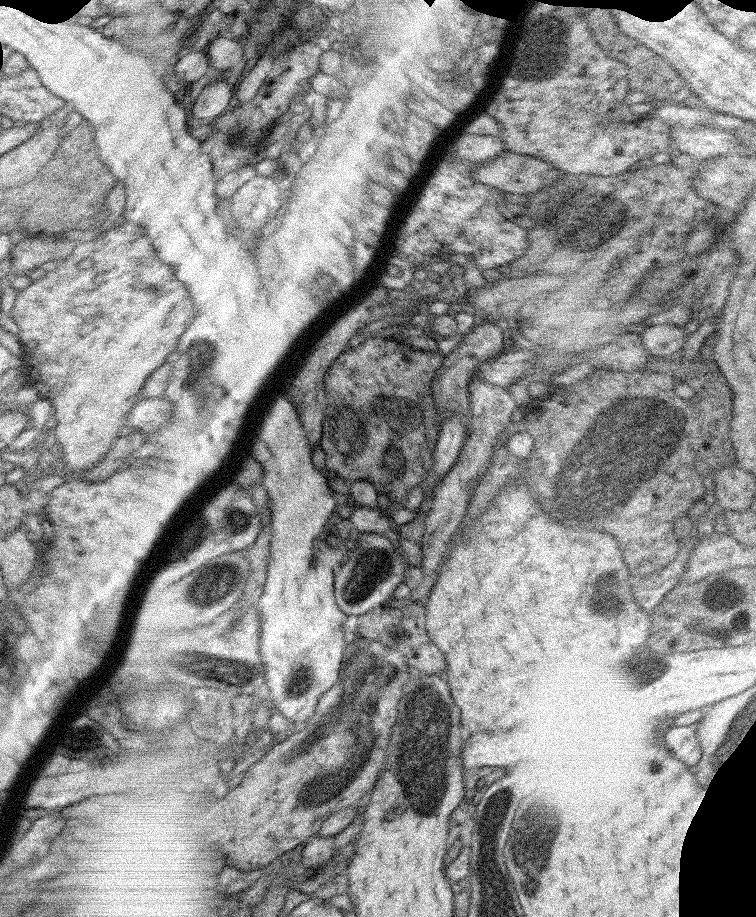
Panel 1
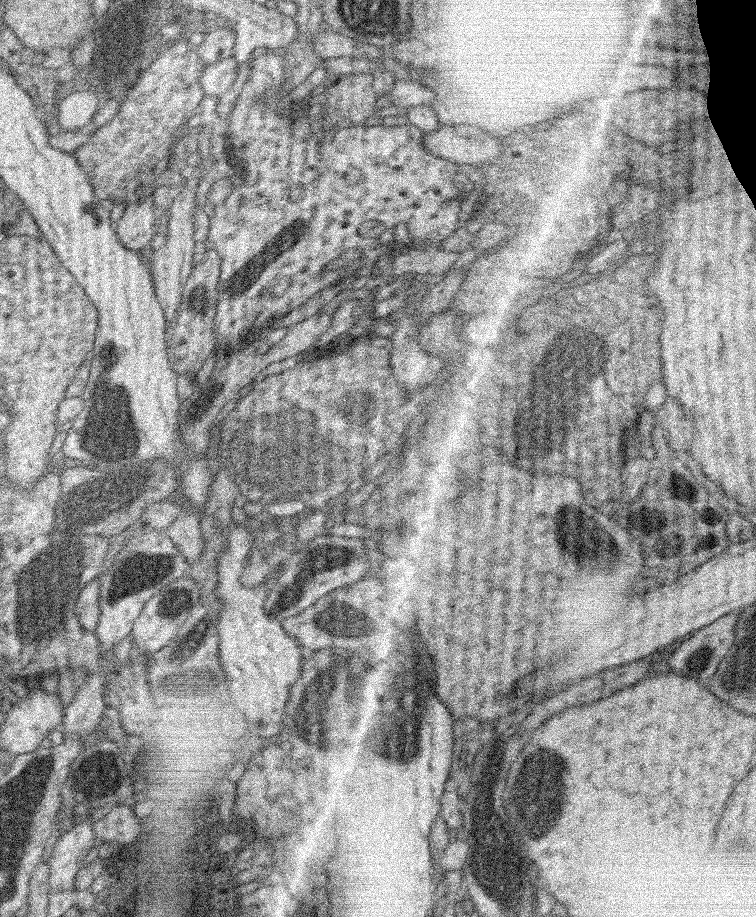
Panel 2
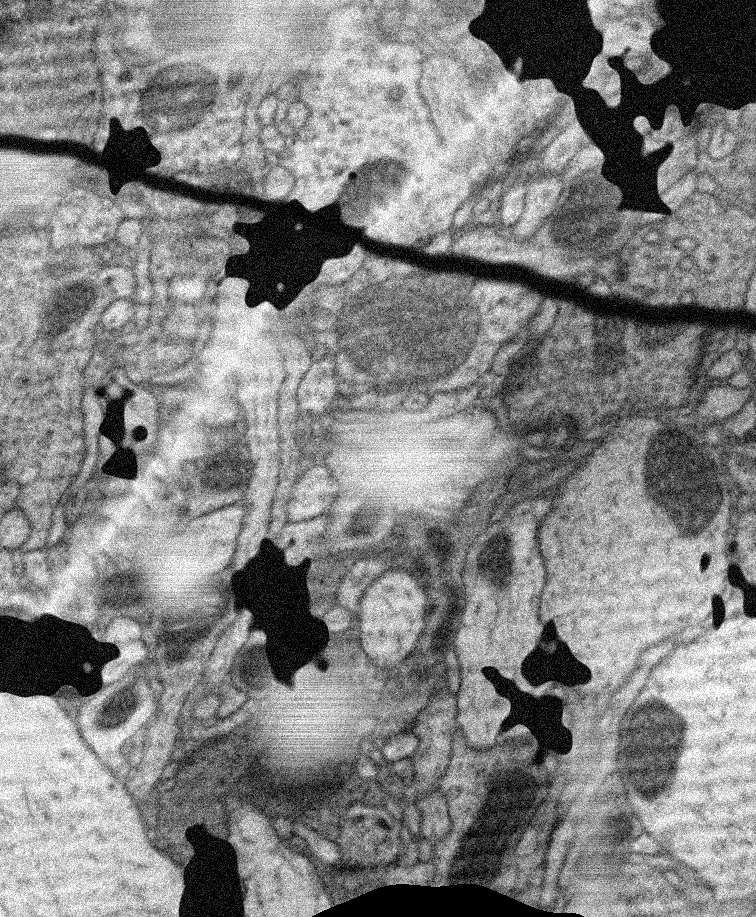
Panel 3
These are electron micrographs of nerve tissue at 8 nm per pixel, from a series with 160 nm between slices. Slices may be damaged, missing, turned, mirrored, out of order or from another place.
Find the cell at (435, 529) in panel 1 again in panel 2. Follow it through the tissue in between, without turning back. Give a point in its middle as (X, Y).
(439, 337)

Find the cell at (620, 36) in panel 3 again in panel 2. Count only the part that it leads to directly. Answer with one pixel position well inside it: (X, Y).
(466, 145)

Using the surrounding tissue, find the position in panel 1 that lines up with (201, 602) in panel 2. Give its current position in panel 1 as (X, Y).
(265, 578)

